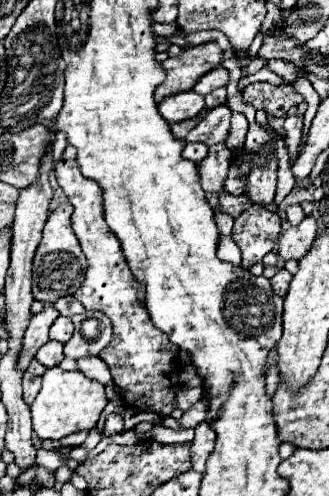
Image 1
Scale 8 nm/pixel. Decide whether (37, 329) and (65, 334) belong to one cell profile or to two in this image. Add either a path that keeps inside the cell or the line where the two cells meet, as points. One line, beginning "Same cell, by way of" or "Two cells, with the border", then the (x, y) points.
Two cells, with the border (49, 340), (49, 329), (52, 327), (52, 324), (56, 321), (56, 318), (59, 318), (60, 316)

